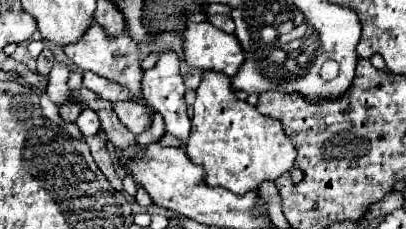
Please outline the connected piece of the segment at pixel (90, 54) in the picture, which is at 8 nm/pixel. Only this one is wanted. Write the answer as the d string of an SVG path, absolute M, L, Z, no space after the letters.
M91 24L87 34L77 42L77 44L69 44L63 48L63 52L67 54L67 58L79 68L79 70L91 70L107 80L113 80L117 84L123 84L123 88L127 88L131 92L131 100L145 104L145 100L141 98L141 76L143 76L143 68L141 68L141 52L139 52L139 44L129 36L129 32L123 32L117 38L111 38L105 28L101 28L101 24Z

